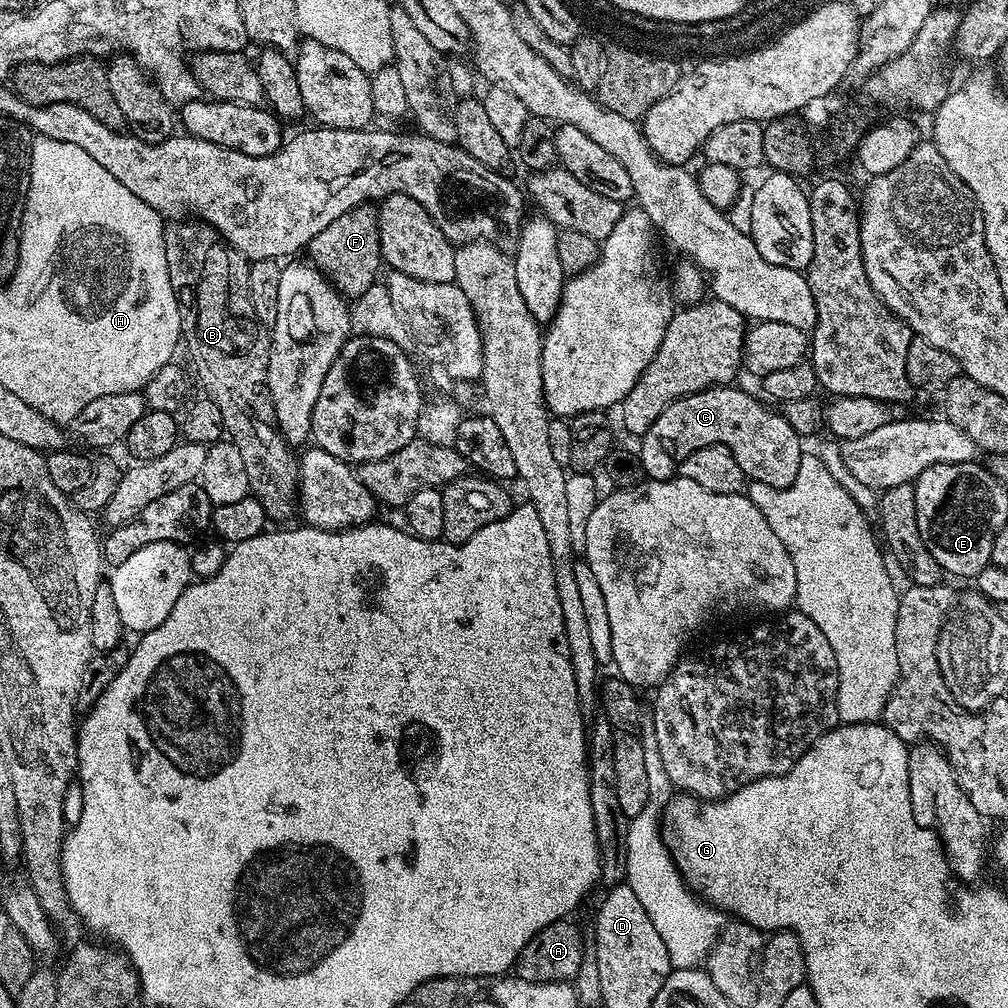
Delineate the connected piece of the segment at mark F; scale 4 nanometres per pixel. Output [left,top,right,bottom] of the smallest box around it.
[306,203,382,301]

